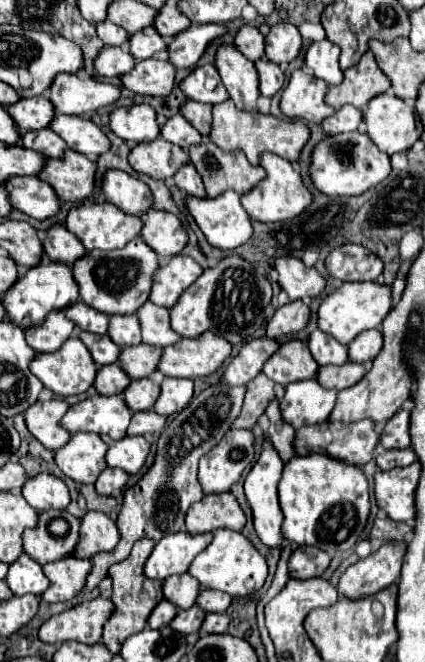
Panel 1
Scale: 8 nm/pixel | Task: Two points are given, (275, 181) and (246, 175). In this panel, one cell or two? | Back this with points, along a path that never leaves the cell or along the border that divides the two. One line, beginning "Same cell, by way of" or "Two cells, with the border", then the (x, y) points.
Two cells, with the border (240, 196), (245, 196), (255, 185), (258, 185), (265, 179), (266, 171), (260, 166)

